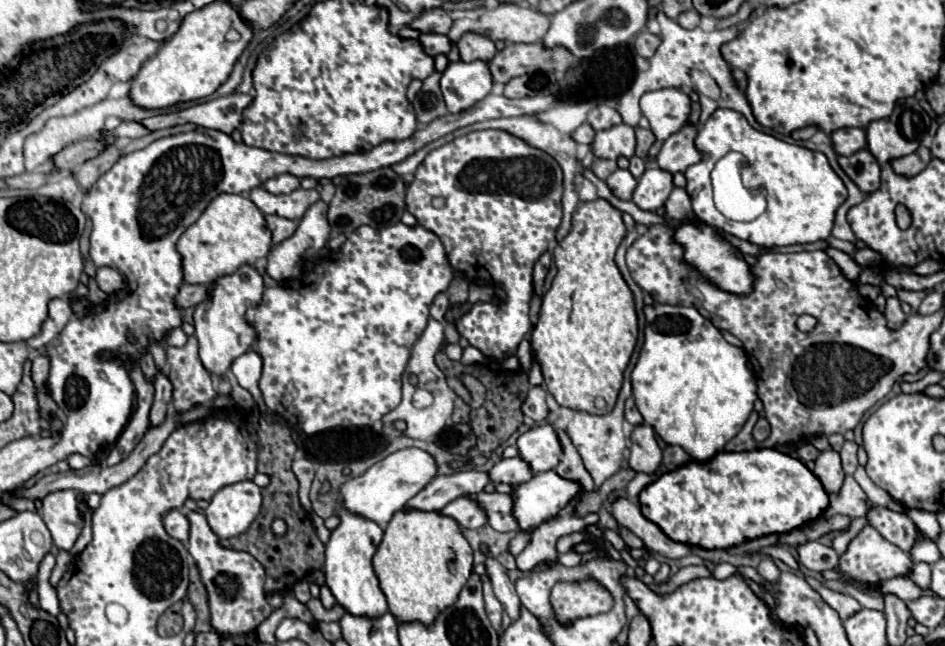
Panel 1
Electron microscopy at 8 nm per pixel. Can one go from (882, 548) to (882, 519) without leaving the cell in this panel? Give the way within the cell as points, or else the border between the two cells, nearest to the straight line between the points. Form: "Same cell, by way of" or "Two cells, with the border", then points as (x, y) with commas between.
Two cells, with the border (867, 522), (870, 522), (882, 534), (882, 537), (888, 539), (890, 543), (894, 543), (902, 551), (910, 554)

